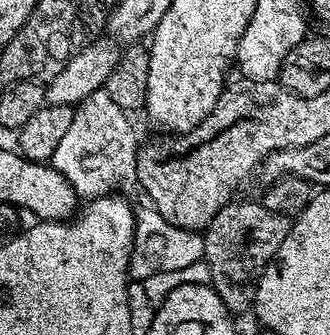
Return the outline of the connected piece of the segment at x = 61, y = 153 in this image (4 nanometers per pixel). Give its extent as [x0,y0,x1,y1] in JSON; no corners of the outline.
[51,89,139,200]

